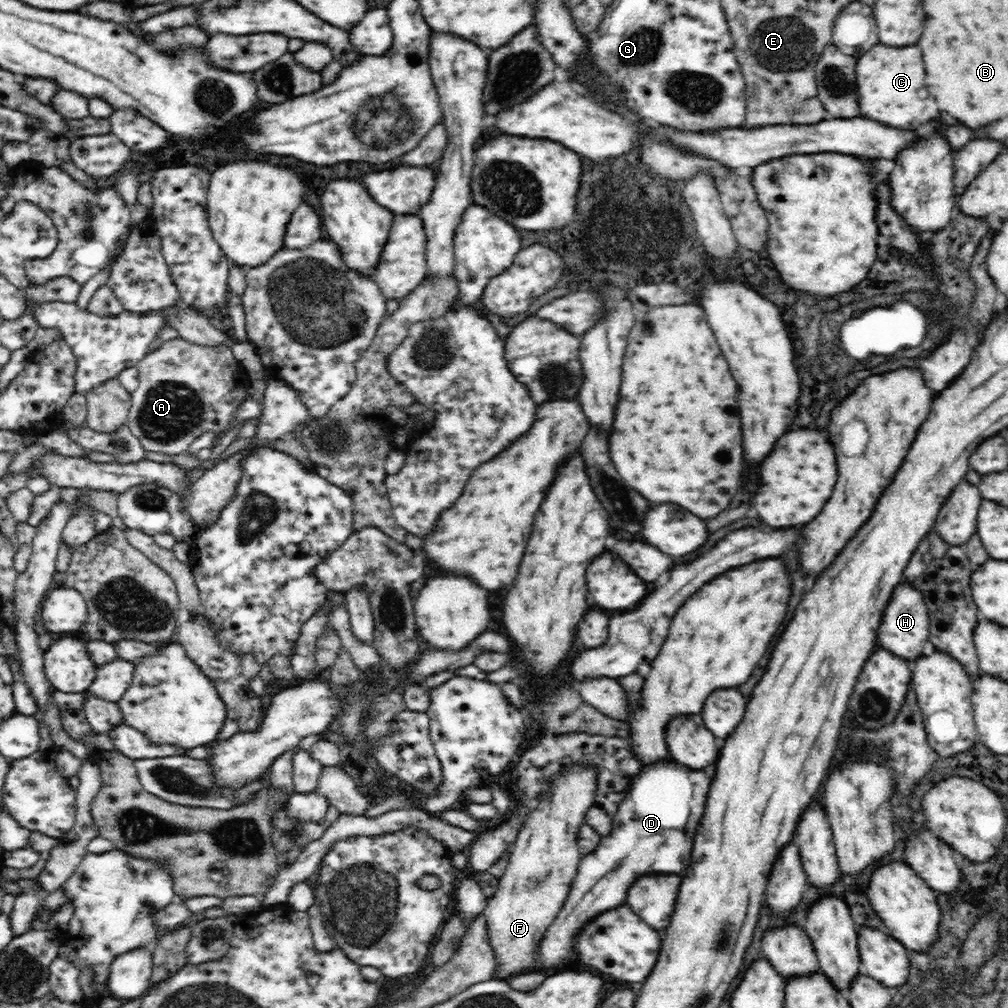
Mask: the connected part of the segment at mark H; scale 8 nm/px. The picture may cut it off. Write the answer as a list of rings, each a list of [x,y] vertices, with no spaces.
[[[904,581],[896,590],[892,592],[892,598],[888,602],[888,608],[884,610],[884,618],[878,630],[878,645],[881,648],[894,653],[897,657],[902,657],[906,661],[914,662],[916,658],[922,656],[924,644],[929,641],[930,634],[930,614],[924,606],[925,600],[921,592],[910,582]]]

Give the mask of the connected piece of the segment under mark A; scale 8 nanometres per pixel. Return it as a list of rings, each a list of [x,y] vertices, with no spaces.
[[[181,335],[164,341],[161,346],[149,351],[136,364],[139,385],[131,394],[131,408],[127,424],[134,436],[140,439],[144,450],[162,454],[182,454],[200,434],[212,432],[221,438],[231,427],[236,426],[236,411],[248,402],[248,370],[232,354],[230,343],[218,346],[202,346],[184,340]]]

